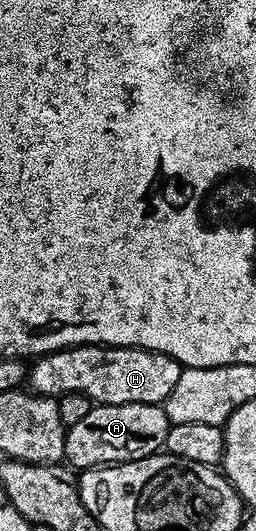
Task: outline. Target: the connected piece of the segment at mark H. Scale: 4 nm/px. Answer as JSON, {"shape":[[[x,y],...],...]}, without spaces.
{"shape":[[[83,344],[77,348],[63,348],[57,352],[48,352],[44,356],[35,357],[27,369],[26,380],[31,391],[35,392],[37,396],[59,398],[71,392],[77,392],[92,399],[93,405],[163,405],[170,390],[174,390],[181,371],[179,362],[164,352],[151,352],[145,348],[106,348],[103,344]]]}

